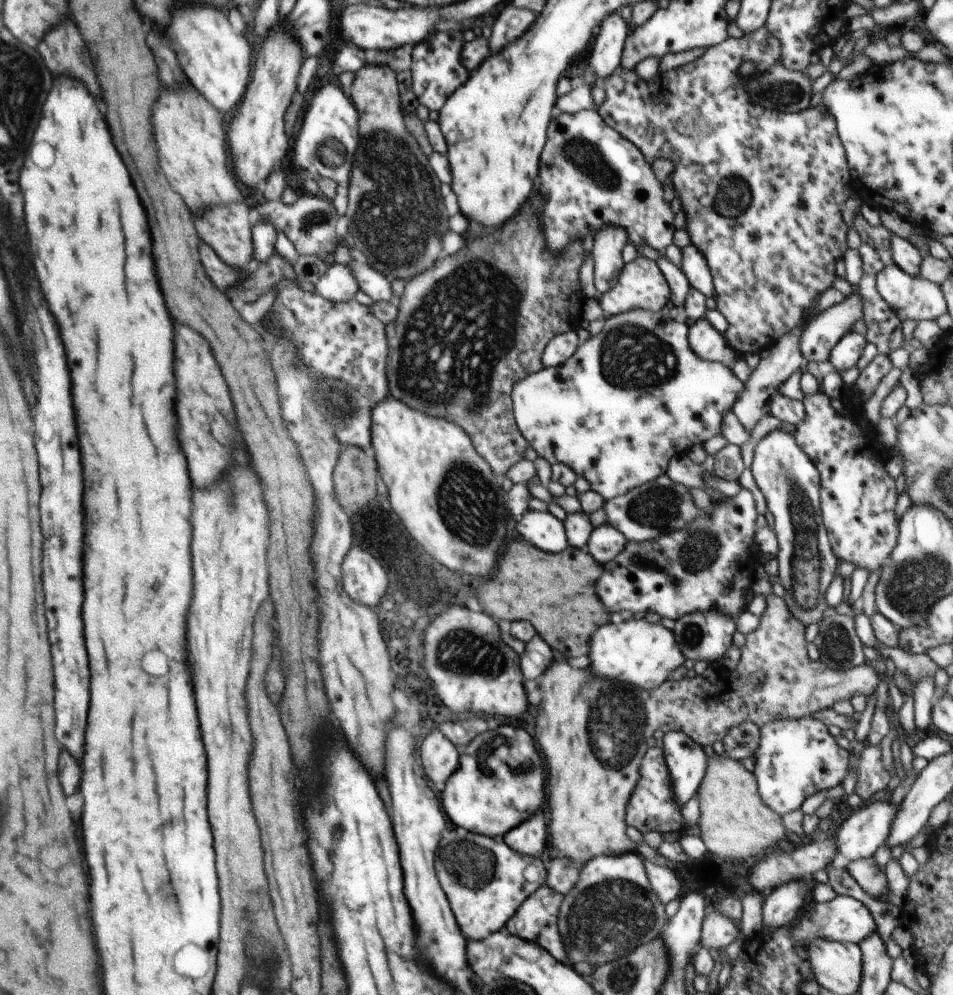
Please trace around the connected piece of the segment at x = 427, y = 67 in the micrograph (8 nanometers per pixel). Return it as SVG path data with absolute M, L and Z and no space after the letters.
M460 30L450 34L438 32L436 36L420 42L420 46L416 46L412 52L412 90L419 104L423 104L429 110L440 112L446 100L454 94L454 90L458 90L465 80L470 78L458 60L462 48L462 42L458 38L462 38Z

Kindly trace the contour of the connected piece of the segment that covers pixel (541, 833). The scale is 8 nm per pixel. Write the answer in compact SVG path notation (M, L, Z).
M536 812L532 818L524 820L522 824L518 824L516 828L512 828L508 834L505 834L501 839L514 848L518 854L524 856L532 856L538 858L544 855L546 848L546 820L542 812Z

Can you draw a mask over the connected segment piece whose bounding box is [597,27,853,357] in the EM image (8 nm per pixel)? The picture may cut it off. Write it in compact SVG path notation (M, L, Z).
M765 27L759 28L752 33L748 33L740 38L729 37L716 46L708 47L708 50L697 60L686 65L676 67L669 71L658 71L650 80L642 80L638 77L635 69L626 70L618 66L610 76L601 82L605 90L605 100L597 107L598 114L604 119L604 122L611 126L640 149L646 162L652 166L656 159L666 158L674 164L674 170L669 174L675 196L682 202L681 220L687 228L691 243L704 254L708 268L714 278L714 299L716 301L716 310L728 320L728 330L723 336L728 342L728 346L733 348L736 354L743 357L747 354L761 353L763 350L770 350L771 346L776 344L784 334L788 334L794 328L804 328L805 325L816 316L814 314L814 304L818 302L818 296L824 294L826 290L832 289L833 282L836 279L835 264L838 259L842 259L848 250L846 236L848 236L848 226L842 218L840 206L853 194L851 188L850 168L846 160L846 150L840 142L838 130L836 130L836 120L832 114L824 108L824 104L816 107L808 107L797 113L778 112L754 104L752 94L748 92L746 84L750 80L749 76L742 76L738 69L745 62L756 64L758 74L766 72L772 68L773 61L779 57L782 52L780 42L776 36L772 36Z

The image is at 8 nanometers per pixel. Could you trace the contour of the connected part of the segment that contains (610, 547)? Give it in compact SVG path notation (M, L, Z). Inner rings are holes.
M604 523L592 531L585 549L596 562L603 565L612 562L624 550L628 542L626 536L618 528L614 528L610 523Z

